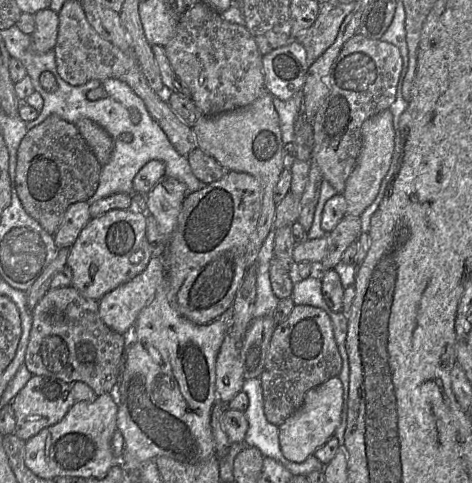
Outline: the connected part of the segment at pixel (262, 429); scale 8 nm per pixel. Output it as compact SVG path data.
M260 378L244 379L242 391L248 395L249 404L244 411L248 430L244 442L246 446L258 448L264 457L274 458L283 453L279 443L279 427L270 423L264 412L264 400Z

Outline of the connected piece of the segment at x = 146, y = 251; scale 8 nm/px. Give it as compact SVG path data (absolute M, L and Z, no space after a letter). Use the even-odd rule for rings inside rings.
M114 209L90 219L67 257L66 264L72 272L71 286L83 297L98 301L142 273L153 257L146 226L147 215L132 209Z

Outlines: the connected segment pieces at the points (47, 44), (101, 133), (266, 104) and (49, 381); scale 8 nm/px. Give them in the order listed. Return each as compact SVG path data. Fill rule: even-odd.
M51 8L34 14L35 30L31 34L31 50L36 54L52 50L57 41L59 18Z
M88 118L78 120L75 126L100 165L107 164L114 149L114 140L108 132Z
M268 92L259 96L254 102L214 116L201 117L192 127L198 147L214 158L228 171L249 174L261 184L262 208L256 230L246 249L246 269L255 265L260 249L274 229L276 204L273 192L284 169L283 142L279 126L279 117L273 105L273 96Z
M32 375L31 379L10 402L16 420L13 435L27 441L44 428L62 420L75 402L72 384L55 378Z

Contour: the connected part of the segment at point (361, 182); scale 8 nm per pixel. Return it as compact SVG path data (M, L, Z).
M389 108L366 119L362 124L361 136L361 151L343 191L343 196L347 202L346 214L359 217L376 199L381 183L391 166L395 146L395 128L393 115Z

